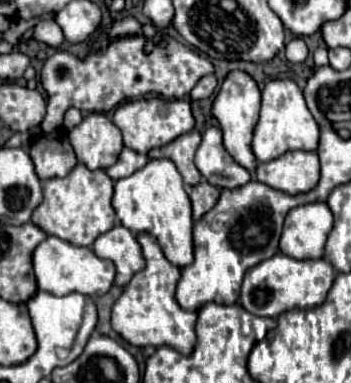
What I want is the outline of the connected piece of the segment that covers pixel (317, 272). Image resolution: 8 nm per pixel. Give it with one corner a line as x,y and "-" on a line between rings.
282,252
276,256
260,262
256,268
248,270
248,276
244,276
244,284
240,290
240,304
256,316
270,316
276,318
286,310
294,308
312,308
320,306
326,300
328,290
334,282
334,268
326,258
318,260
296,260

